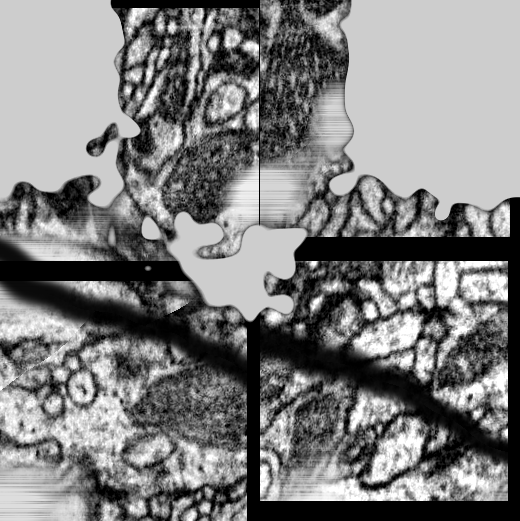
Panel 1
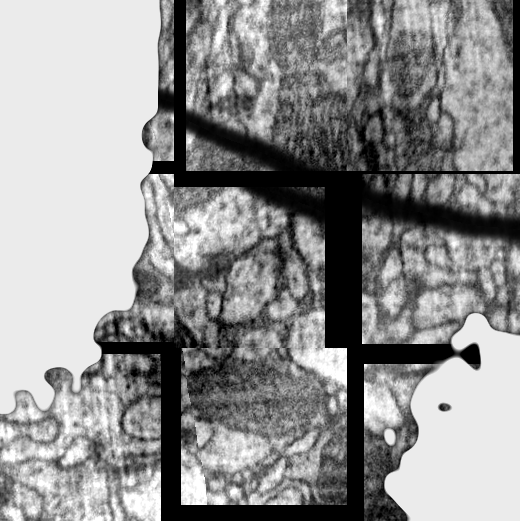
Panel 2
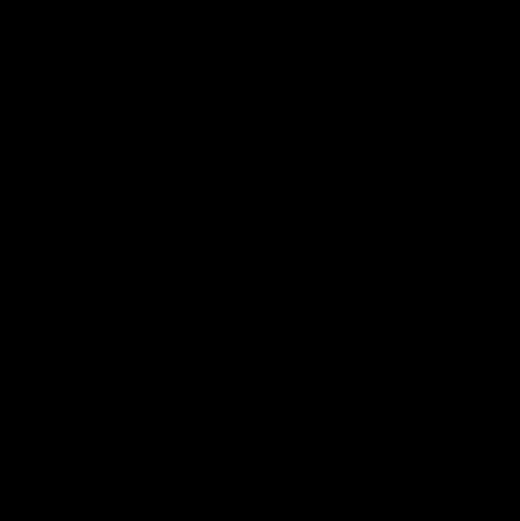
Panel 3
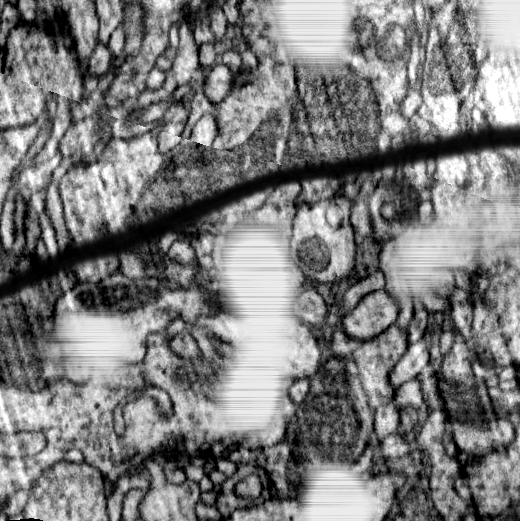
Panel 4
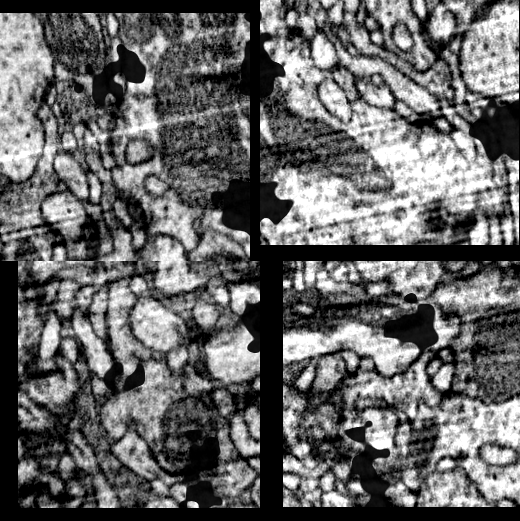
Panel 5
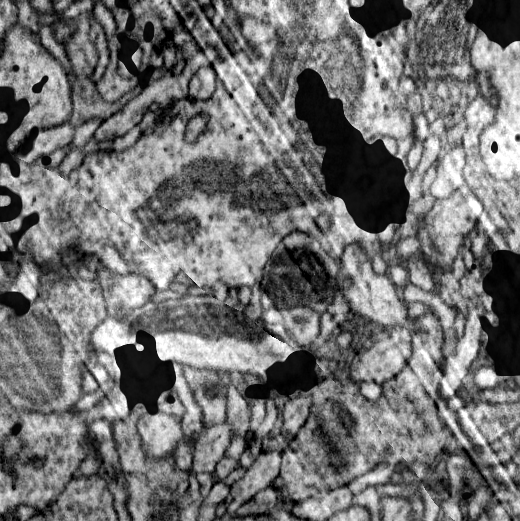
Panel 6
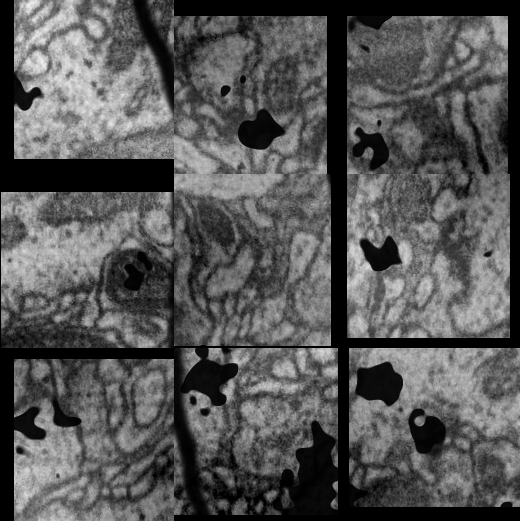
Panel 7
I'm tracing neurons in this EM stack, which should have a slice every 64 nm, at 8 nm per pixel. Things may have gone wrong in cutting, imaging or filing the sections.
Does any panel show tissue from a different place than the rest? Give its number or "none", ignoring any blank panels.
none

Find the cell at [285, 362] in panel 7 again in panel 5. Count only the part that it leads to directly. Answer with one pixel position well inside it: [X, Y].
[68, 349]

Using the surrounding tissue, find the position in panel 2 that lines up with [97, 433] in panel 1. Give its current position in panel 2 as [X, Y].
[99, 404]

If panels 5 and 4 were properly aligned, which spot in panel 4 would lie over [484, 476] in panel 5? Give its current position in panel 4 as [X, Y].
[38, 471]

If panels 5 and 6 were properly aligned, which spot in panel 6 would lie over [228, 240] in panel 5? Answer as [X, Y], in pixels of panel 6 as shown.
[292, 236]

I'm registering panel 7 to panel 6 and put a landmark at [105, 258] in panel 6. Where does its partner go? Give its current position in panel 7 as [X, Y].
[475, 424]

